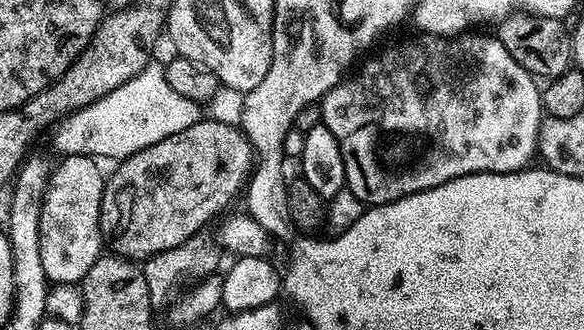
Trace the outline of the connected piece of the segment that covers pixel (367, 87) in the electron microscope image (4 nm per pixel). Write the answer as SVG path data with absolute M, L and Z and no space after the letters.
M461 34L454 36L415 35L415 40L406 40L403 44L394 44L383 50L379 56L371 60L361 61L362 69L358 73L347 75L339 80L336 87L330 89L320 101L322 109L322 123L336 138L340 146L340 154L344 158L346 171L346 188L366 206L390 204L405 196L423 192L429 188L440 186L457 176L467 176L473 172L520 172L527 167L530 159L535 159L538 151L538 127L542 124L542 88L539 81L530 75L508 50L498 41L497 35L472 36Z

